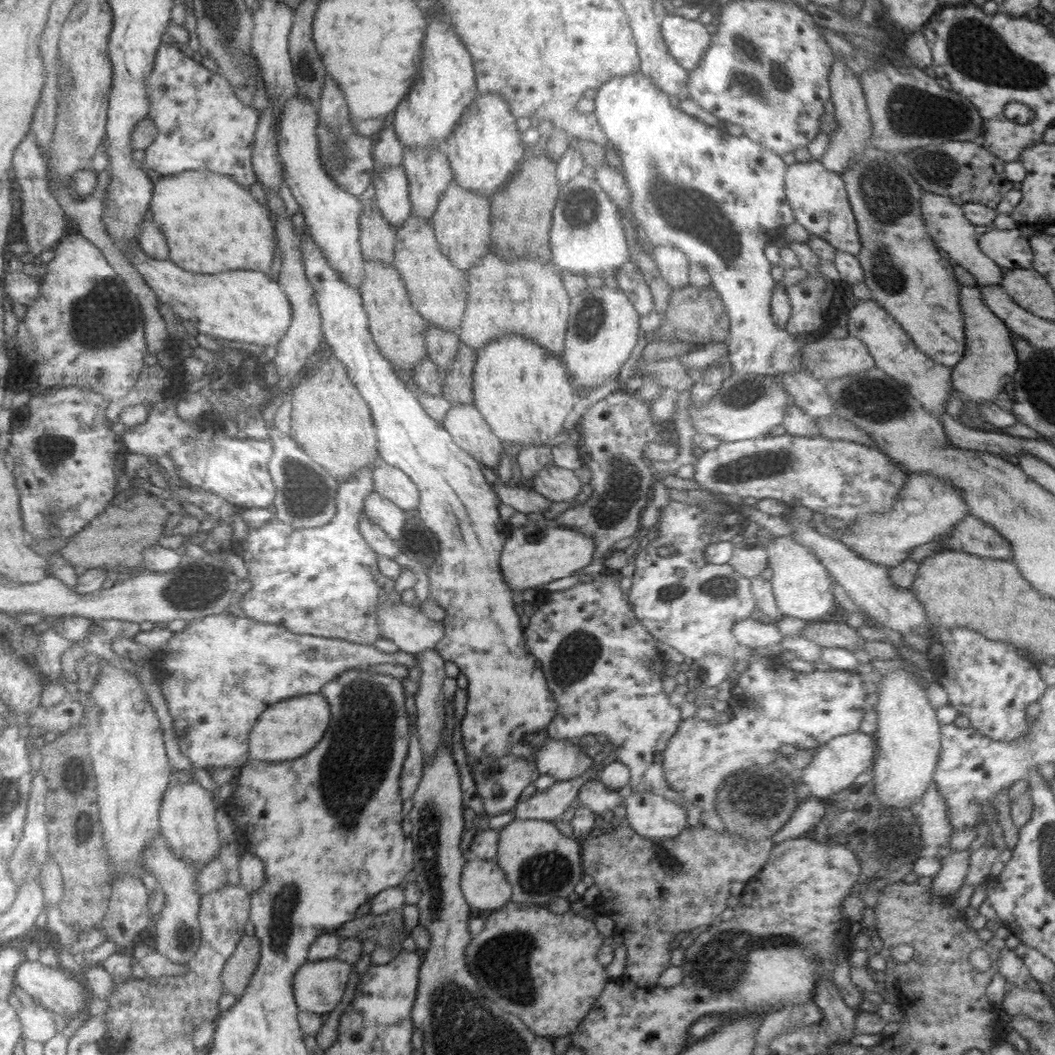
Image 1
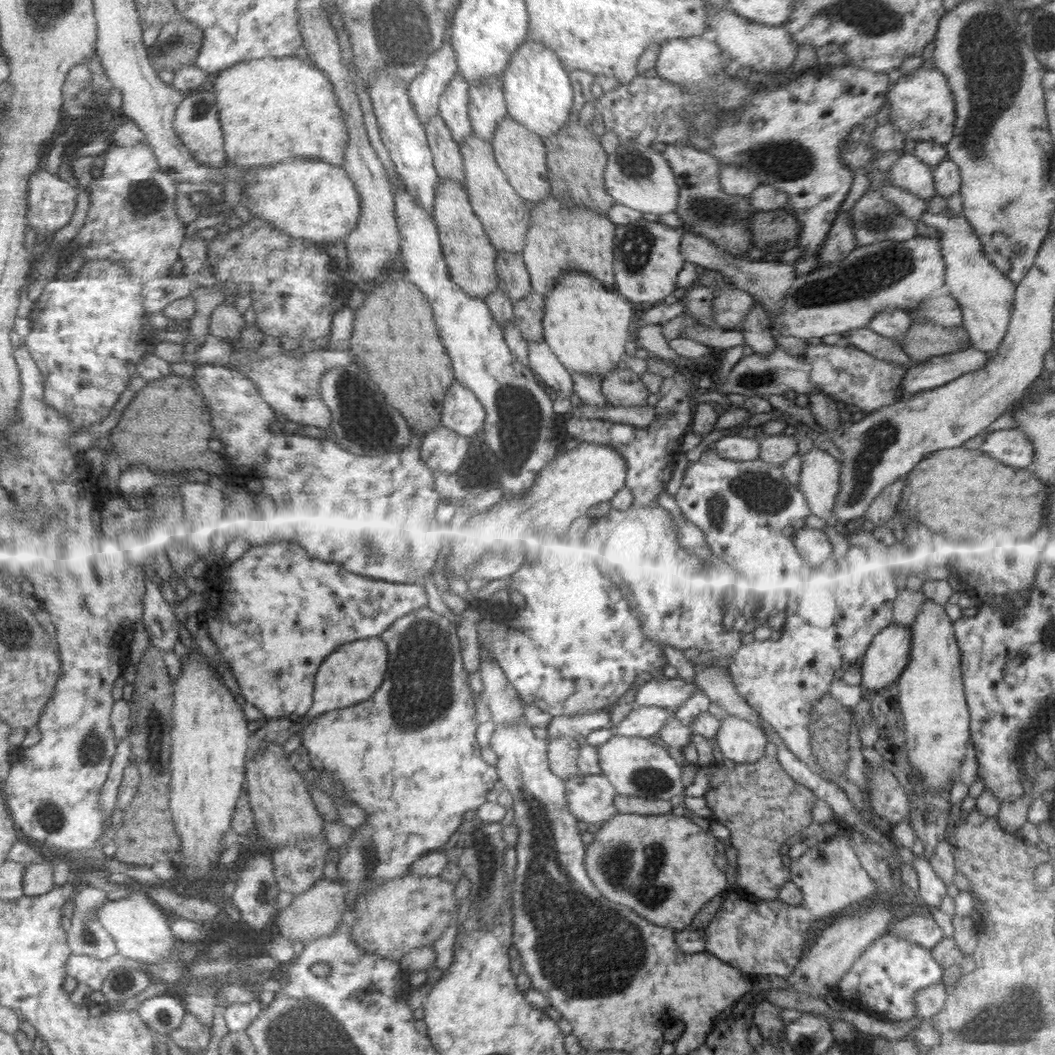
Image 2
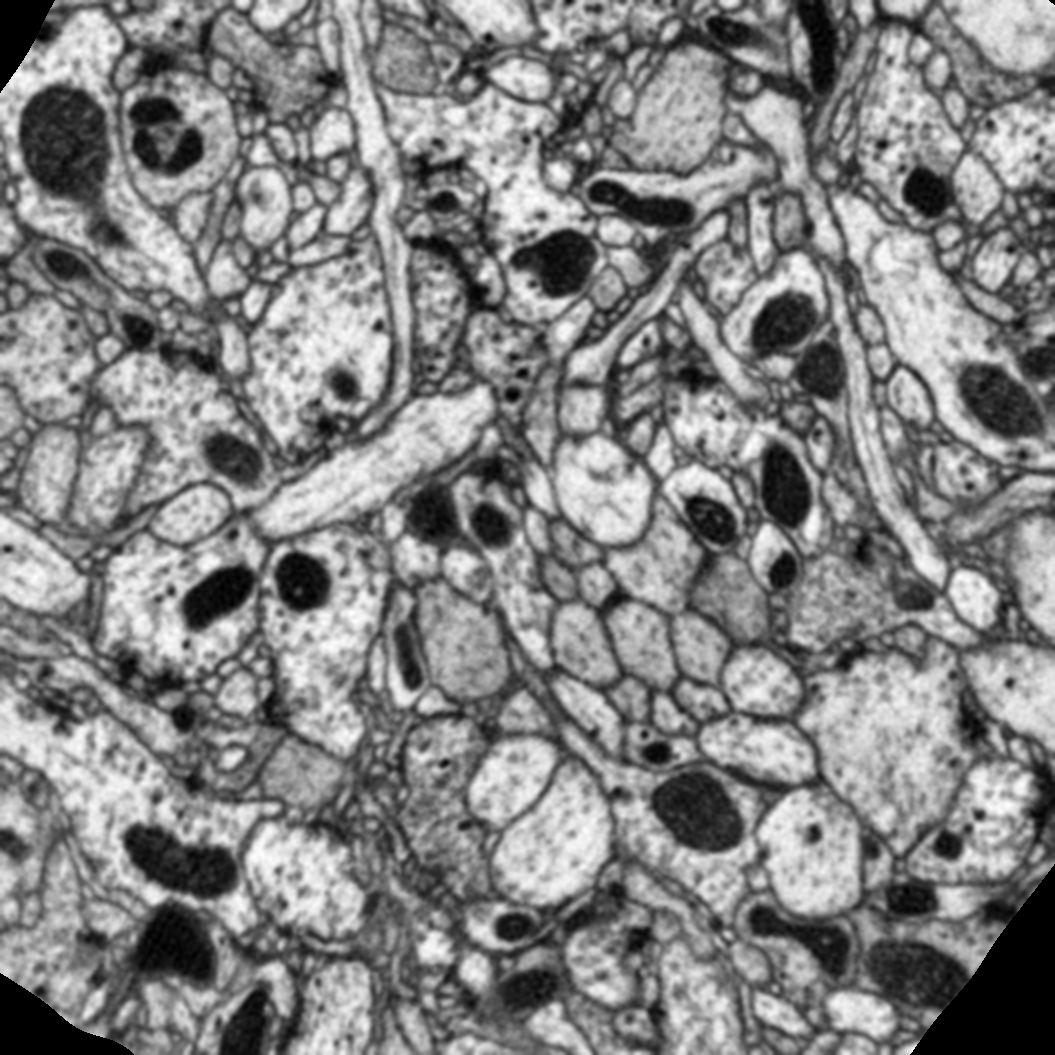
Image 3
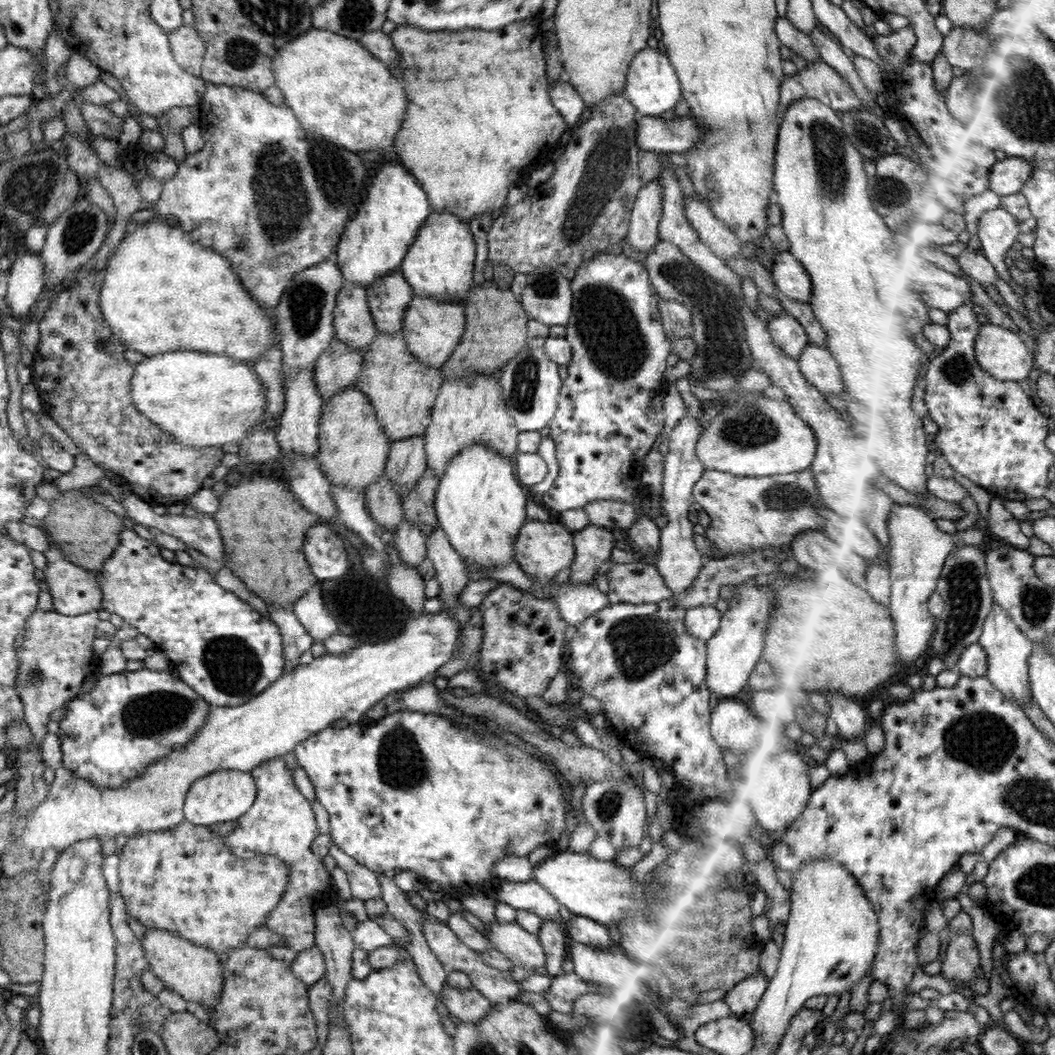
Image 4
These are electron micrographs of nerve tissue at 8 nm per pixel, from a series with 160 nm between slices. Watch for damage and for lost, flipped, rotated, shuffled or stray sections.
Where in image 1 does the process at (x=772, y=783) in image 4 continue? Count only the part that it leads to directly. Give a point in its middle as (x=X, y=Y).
(x=847, y=755)

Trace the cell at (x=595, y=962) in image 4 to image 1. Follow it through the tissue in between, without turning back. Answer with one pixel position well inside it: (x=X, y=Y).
(x=659, y=819)

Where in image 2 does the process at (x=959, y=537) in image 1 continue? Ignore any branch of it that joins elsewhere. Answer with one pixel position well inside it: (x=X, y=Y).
(x=1010, y=446)

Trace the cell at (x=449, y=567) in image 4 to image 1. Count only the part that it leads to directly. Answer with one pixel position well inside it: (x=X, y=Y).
(x=468, y=427)

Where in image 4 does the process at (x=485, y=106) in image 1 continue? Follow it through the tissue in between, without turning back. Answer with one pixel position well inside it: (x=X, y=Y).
(x=443, y=264)

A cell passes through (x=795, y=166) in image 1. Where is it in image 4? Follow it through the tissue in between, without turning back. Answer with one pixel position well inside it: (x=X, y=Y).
(x=789, y=276)

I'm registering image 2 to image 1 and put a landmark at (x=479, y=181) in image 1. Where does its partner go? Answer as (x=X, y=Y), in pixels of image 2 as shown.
(x=533, y=104)

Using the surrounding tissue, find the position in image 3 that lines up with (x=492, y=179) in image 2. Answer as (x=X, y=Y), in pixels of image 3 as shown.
(x=669, y=670)

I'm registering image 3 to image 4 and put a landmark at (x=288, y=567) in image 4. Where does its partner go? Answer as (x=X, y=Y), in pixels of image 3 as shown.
(x=431, y=597)

